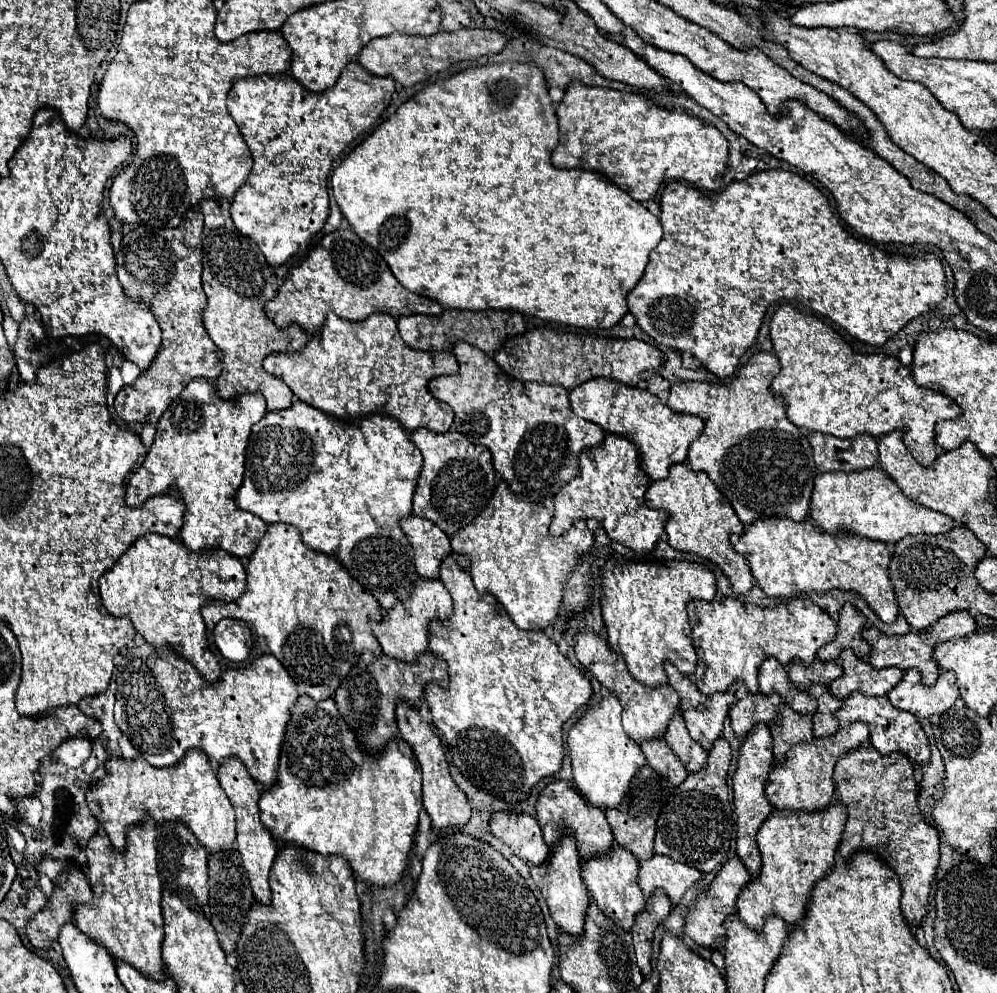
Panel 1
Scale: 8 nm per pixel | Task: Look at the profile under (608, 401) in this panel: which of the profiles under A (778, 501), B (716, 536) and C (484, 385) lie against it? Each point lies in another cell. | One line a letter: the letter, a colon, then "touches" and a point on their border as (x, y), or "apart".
A: touches (693, 415)
B: touches (668, 471)
C: touches (584, 417)

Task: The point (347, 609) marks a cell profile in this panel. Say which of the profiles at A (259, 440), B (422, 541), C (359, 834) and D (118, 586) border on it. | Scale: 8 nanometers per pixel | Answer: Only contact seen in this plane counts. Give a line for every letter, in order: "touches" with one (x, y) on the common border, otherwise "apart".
A: touches (334, 558)
B: apart
C: touches (314, 699)
D: touches (220, 601)

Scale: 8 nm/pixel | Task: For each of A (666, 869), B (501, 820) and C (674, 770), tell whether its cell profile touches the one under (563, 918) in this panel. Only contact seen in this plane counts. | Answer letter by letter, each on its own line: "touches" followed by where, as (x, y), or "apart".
A: apart
B: touches (542, 863)
C: apart

